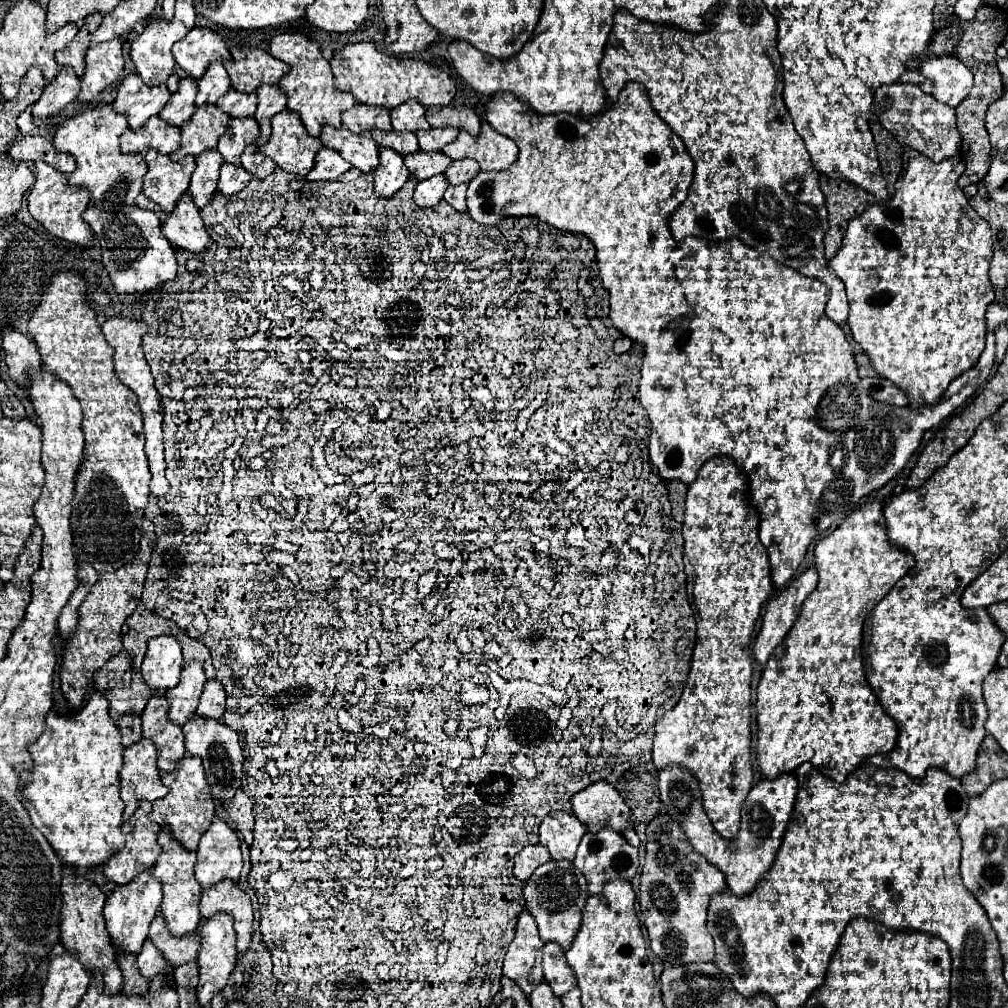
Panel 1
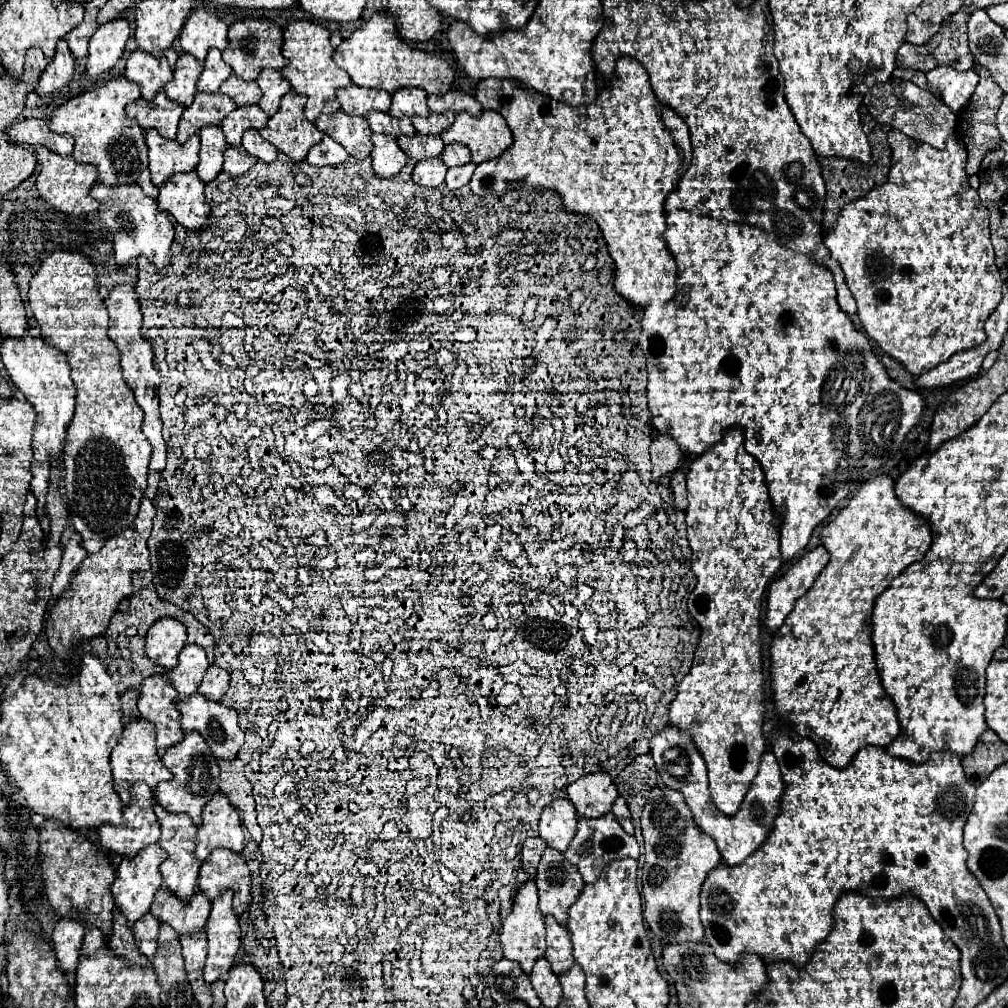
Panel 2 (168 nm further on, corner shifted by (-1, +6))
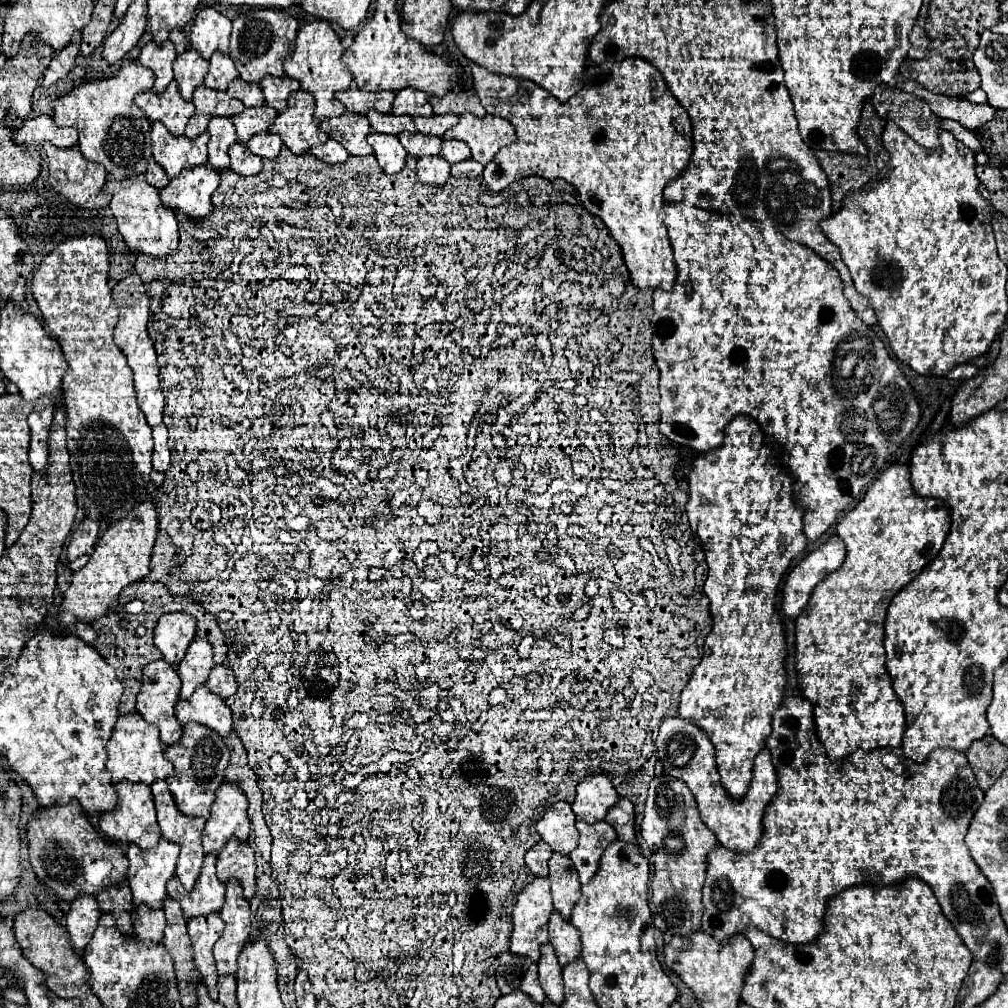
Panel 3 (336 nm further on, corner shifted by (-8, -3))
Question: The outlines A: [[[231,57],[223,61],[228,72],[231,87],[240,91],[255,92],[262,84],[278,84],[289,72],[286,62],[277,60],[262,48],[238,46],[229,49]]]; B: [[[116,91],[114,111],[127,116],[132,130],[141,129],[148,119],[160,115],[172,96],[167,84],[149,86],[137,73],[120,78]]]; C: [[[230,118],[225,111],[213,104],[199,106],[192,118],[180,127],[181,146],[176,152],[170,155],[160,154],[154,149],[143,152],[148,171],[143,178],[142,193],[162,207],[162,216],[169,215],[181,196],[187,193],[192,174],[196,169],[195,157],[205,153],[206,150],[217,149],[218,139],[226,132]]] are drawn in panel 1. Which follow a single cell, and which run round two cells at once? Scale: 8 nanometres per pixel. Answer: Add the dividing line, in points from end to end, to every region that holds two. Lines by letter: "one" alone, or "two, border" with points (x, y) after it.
A: one
B: one
C: two, border (169, 157), (175, 160), (188, 154), (194, 157)

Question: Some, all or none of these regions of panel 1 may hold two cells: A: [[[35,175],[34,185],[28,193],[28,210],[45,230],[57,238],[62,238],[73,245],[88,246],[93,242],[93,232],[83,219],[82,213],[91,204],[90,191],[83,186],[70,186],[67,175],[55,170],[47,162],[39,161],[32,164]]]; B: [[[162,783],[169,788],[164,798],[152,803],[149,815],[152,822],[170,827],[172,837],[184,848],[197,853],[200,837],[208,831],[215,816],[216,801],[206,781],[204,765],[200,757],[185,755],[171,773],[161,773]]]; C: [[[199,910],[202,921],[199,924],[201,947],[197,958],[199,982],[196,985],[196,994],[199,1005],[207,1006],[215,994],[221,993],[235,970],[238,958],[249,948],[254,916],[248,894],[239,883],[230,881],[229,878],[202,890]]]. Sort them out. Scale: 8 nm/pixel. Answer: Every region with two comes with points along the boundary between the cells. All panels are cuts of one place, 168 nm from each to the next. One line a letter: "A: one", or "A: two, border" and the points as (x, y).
A: one
B: one
C: two, border (202, 919), (218, 911), (227, 912), (230, 915), (236, 934), (238, 957)

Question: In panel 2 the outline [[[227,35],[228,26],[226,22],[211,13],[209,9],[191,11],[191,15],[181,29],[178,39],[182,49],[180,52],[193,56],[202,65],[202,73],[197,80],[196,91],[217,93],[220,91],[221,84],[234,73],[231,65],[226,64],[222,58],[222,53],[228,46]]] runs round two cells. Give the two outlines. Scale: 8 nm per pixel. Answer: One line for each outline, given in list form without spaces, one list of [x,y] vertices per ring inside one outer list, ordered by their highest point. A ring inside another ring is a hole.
[[[207,8],[191,11],[191,15],[187,18],[178,39],[181,44],[182,53],[193,56],[199,64],[205,63],[210,48],[218,48],[222,53],[227,48],[228,26],[226,22],[222,21],[218,16],[214,15]]]
[[[210,48],[205,63],[202,64],[202,73],[197,80],[196,91],[217,93],[221,84],[233,73],[231,65],[224,62],[222,52],[218,48]]]

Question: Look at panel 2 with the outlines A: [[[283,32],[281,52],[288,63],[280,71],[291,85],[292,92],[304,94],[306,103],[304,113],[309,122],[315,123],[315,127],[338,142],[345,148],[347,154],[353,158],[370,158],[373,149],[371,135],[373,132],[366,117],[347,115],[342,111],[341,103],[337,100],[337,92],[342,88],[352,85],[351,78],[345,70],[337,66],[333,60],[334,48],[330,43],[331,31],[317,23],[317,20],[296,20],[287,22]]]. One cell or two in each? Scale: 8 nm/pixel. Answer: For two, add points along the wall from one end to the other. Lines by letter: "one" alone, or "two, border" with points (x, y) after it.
A: two, border (341, 109), (334, 113), (323, 113), (315, 122)

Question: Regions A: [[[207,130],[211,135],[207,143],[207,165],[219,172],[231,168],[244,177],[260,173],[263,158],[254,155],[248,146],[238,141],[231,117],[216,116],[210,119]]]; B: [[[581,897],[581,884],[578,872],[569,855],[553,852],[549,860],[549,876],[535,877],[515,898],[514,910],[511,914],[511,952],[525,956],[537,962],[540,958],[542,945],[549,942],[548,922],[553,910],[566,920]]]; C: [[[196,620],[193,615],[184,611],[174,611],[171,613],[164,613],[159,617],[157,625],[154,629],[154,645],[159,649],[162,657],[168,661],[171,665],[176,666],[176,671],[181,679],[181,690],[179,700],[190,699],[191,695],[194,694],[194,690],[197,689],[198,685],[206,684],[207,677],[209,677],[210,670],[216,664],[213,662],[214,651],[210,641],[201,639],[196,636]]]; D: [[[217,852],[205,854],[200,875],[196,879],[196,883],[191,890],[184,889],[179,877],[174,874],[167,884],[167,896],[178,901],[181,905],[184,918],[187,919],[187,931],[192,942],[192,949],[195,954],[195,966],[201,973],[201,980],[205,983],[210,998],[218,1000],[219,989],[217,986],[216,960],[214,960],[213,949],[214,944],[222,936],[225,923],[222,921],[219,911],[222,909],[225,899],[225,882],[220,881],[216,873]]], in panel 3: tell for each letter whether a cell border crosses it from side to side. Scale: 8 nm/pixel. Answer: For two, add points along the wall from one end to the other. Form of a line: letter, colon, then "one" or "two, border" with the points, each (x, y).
A: two, border (237, 141), (227, 149), (231, 167)
B: two, border (549, 876), (550, 894), (554, 909)
C: two, border (195, 635), (185, 651), (176, 666)
D: two, border (218, 912), (192, 916), (187, 920)

